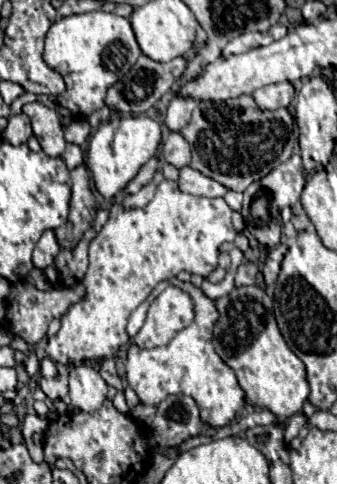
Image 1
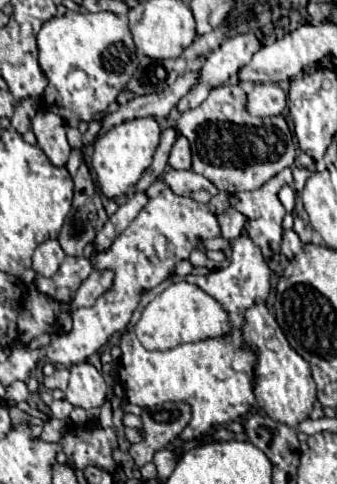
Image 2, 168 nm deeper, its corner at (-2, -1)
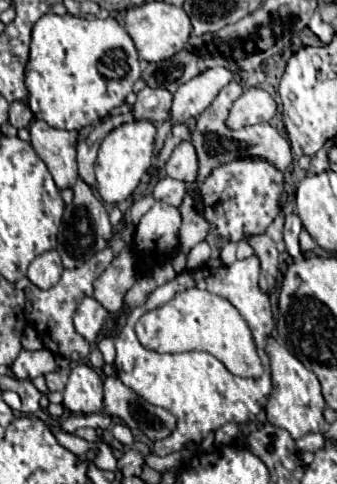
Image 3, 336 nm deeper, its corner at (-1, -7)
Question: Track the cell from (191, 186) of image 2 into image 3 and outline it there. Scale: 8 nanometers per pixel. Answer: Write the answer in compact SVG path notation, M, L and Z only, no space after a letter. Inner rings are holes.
M163 177L163 179L159 179L159 181L155 183L155 187L153 187L153 197L159 199L159 201L169 203L169 205L173 205L173 207L179 207L189 189L193 189L193 191L197 193L197 183L187 185L187 183L177 183L177 179Z

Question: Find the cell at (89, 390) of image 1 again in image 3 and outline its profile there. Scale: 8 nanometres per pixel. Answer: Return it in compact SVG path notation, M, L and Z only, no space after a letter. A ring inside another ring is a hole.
M87 363L73 365L63 397L63 405L73 413L99 413L103 407L103 379Z

